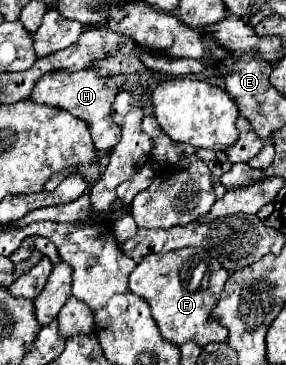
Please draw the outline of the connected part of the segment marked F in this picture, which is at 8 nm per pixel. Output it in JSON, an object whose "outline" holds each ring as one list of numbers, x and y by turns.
{"outline":[[182,248,168,254,146,254,130,274,130,290,150,304,152,318,168,342,176,346,184,342,206,346,210,342,226,342,228,338,228,330,212,316,212,308,228,278,228,270,206,250]]}

